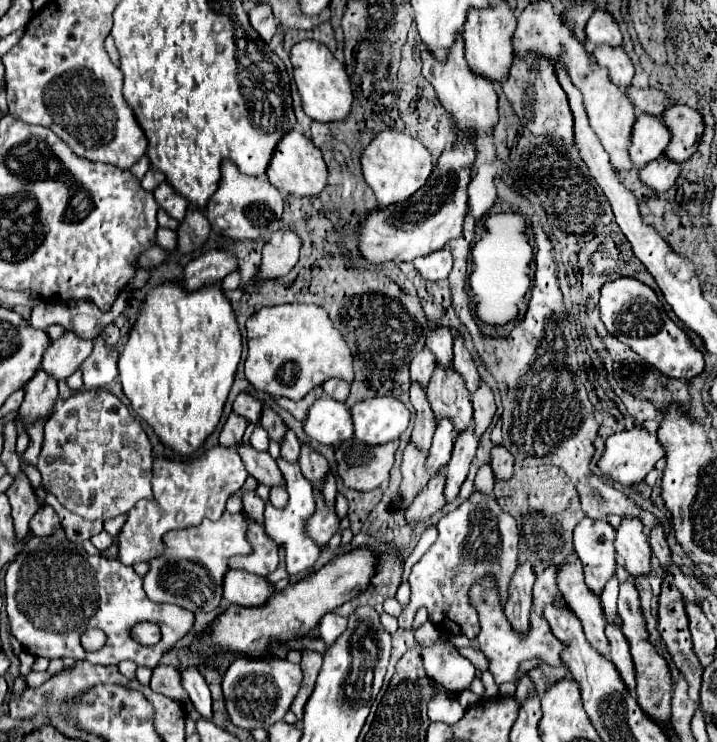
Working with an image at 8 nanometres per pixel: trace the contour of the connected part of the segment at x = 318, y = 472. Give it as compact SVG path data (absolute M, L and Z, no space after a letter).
M301 443L299 465L301 465L303 475L305 475L311 483L315 483L315 481L325 483L325 471L329 469L327 459L325 459L321 453L317 453L317 451L315 451L311 445L307 445L307 443Z

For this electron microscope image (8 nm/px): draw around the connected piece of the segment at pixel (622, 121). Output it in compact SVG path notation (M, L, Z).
M547 1L529 3L519 13L517 29L513 33L513 47L519 55L525 55L527 51L535 51L535 53L547 55L553 63L559 59L569 69L569 75L573 79L577 79L577 89L583 93L583 101L585 101L585 109L587 109L591 127L593 127L595 135L599 137L603 149L609 153L611 165L621 175L629 173L633 169L633 163L629 159L629 145L631 145L633 123L637 119L635 105L617 85L613 85L609 81L607 71L599 69L595 65L595 61L591 61L591 53L579 41L573 39L571 31L561 21L561 15L557 15Z

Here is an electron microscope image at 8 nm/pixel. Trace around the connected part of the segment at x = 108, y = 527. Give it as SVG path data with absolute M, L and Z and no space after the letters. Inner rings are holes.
M119 515L119 517L107 519L107 521L105 521L105 531L107 531L109 535L113 535L113 537L115 537L115 535L121 531L121 527L123 527L125 519L127 519L127 515Z

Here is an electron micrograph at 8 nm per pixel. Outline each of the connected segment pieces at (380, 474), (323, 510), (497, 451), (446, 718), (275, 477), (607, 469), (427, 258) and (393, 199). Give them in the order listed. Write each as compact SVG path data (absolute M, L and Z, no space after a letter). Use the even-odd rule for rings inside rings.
M357 439L345 441L337 451L339 475L345 487L355 491L371 491L389 481L399 441L383 445L367 445Z
M319 483L313 487L313 497L315 497L315 513L305 521L305 531L307 531L307 537L315 541L317 547L323 547L337 533L341 519L337 517L335 507L325 503L323 489Z
M493 445L491 449L491 469L497 479L507 479L513 473L513 455L503 445Z
M429 677L429 685L435 689L435 695L427 703L429 719L431 721L443 721L443 723L455 723L465 713L465 709L459 705L459 697L447 691L443 685L439 685L435 679Z
M243 441L237 445L237 451L239 451L241 461L243 461L245 469L249 471L249 475L253 475L259 483L263 483L267 487L285 483L283 475L277 469L275 459L267 451L257 451L257 449L253 449L251 445L247 445Z
M633 427L625 431L613 433L605 443L605 453L599 461L599 469L613 481L621 485L637 485L641 483L647 473L655 467L655 463L665 455L663 445L659 443L655 433L649 433L645 427ZM619 457L619 459L617 459Z
M445 247L445 249L439 249L439 251L433 251L429 255L423 255L423 257L417 257L413 261L415 269L429 281L441 281L441 279L447 279L449 271L451 271L451 249Z
M385 129L377 133L373 141L361 151L361 169L379 205L393 205L393 203L405 201L425 185L425 181L433 171L433 155L419 139L411 137L411 133Z

